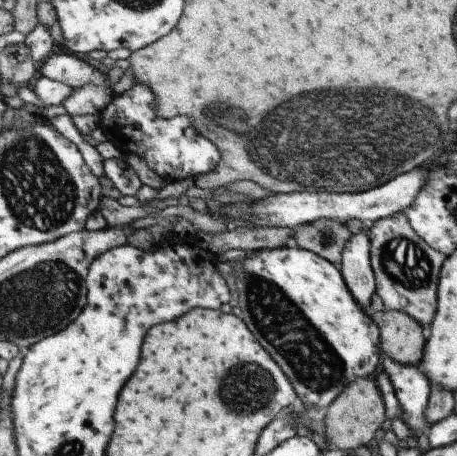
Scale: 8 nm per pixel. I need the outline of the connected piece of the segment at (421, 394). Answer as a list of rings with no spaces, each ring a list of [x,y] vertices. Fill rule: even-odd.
[[[384,356],[381,370],[389,374],[405,409],[402,419],[412,428],[414,437],[418,437],[426,428],[430,430],[434,424],[425,419],[425,409],[428,408],[433,387],[422,367],[406,365]]]

